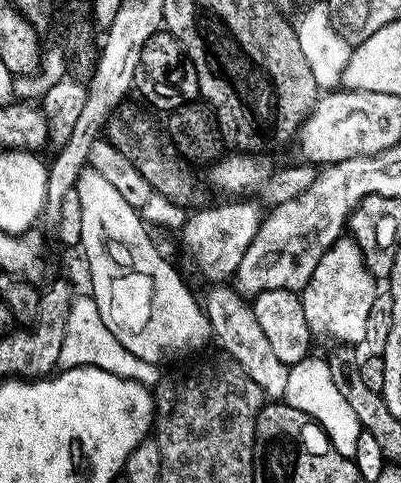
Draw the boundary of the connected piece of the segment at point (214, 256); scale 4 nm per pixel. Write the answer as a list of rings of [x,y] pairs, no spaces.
[[[232,199],[229,205],[216,205],[213,209],[200,207],[196,213],[187,218],[178,237],[184,240],[184,249],[196,260],[196,269],[208,280],[208,283],[224,283],[235,274],[246,247],[254,239],[262,220],[262,209],[259,204],[251,205],[248,199]]]

